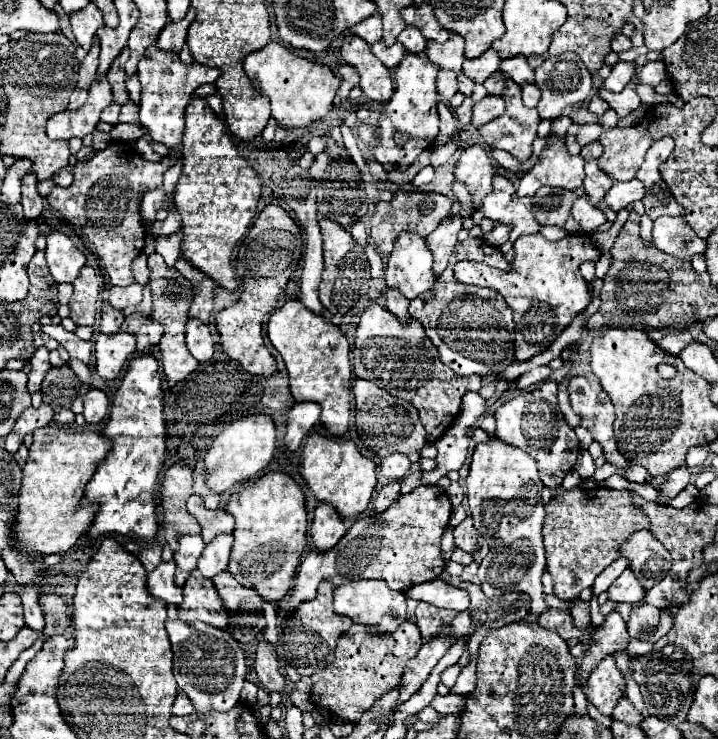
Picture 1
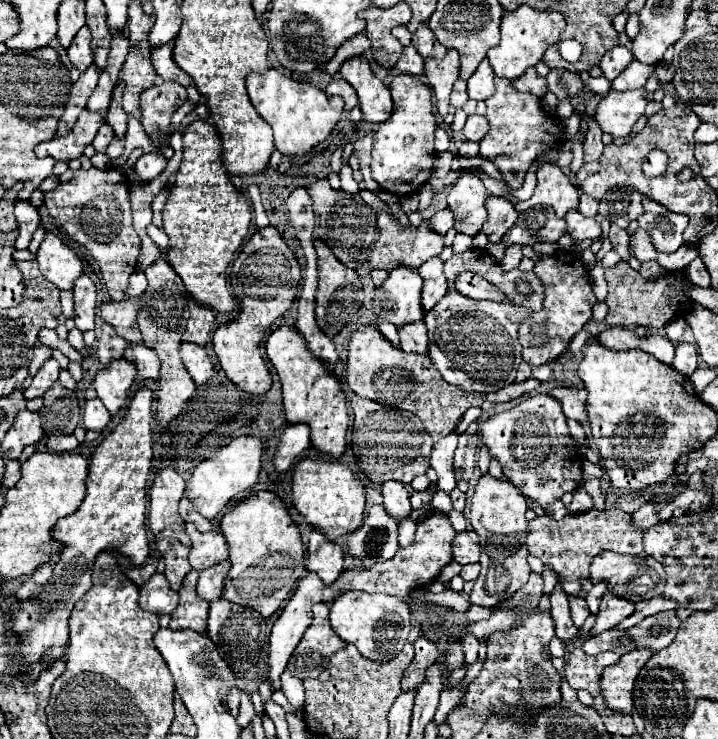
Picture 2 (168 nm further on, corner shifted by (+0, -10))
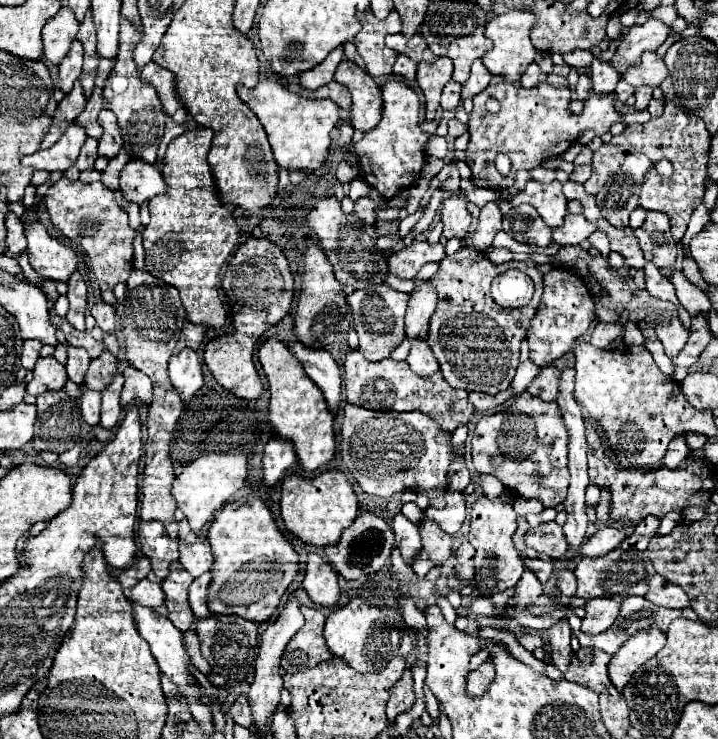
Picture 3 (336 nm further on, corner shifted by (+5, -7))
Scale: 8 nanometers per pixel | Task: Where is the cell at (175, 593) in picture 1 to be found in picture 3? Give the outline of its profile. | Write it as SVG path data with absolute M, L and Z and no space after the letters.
M143 579L131 589L131 601L141 603L145 607L157 607L165 603L165 595L159 583L151 583L149 579Z

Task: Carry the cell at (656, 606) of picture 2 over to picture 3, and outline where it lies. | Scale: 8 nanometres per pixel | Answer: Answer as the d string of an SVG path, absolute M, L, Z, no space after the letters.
M653 575L649 581L649 601L659 605L659 607L669 607L669 609L685 609L689 607L689 599L685 591L661 575Z

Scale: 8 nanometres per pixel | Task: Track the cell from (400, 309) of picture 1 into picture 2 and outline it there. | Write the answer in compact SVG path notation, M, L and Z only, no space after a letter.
M414 322L406 324L406 328L398 328L400 334L400 348L404 352L428 352L428 336L426 336L426 326L424 322Z

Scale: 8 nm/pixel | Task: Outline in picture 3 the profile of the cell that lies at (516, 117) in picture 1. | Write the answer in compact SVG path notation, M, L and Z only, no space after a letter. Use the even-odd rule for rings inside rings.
M493 77L489 87L473 97L473 111L469 115L469 145L465 149L465 163L471 169L471 181L475 187L503 187L509 183L511 175L501 175L495 169L495 155L505 153L511 159L511 173L519 169L533 169L539 167L543 161L551 157L559 157L577 141L577 137L593 129L597 135L609 131L613 123L621 119L621 113L615 109L617 95L593 95L587 99L585 109L579 115L567 113L567 103L570 103L570 88L567 85L551 85L541 83L533 89L525 89L519 81L511 83L503 77ZM495 97L501 103L497 113L489 113L485 109L487 99Z

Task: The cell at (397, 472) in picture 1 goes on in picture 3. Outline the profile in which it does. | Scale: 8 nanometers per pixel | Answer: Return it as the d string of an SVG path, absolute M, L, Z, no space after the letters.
M393 515L393 533L395 533L395 547L401 551L401 557L407 565L413 565L413 557L421 551L421 535L417 525L413 525L405 515Z

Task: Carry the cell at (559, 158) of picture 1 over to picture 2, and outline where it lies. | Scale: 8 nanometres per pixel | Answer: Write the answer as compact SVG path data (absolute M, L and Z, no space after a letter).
M554 162L542 164L536 172L536 178L538 178L538 184L532 198L526 202L516 202L514 208L518 212L524 212L526 208L542 204L542 206L552 206L556 214L564 218L568 210L578 206L582 190L570 182L570 178L562 172L558 164Z

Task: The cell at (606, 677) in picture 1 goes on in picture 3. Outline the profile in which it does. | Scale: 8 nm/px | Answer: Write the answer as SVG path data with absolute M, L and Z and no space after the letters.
M647 627L631 635L609 661L609 677L621 691L631 675L665 645L665 633L659 627Z

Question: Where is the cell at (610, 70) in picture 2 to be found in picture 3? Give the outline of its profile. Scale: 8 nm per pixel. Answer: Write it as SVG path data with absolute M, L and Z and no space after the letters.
M595 59L591 63L591 87L593 87L593 93L597 93L597 95L615 93L617 83L619 83L619 75L609 63L599 61L599 59Z

